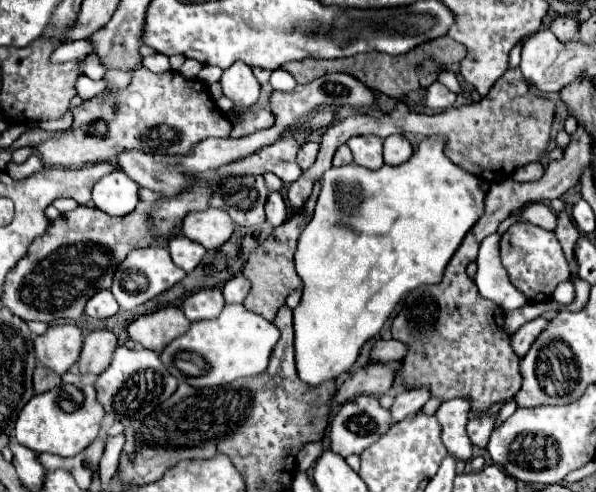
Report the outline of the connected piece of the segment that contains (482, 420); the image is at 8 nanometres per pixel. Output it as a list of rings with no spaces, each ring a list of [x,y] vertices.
[[[481,414],[469,420],[467,424],[467,436],[471,438],[473,446],[477,448],[485,448],[489,442],[489,434],[493,432],[493,422],[495,422],[495,414]]]

